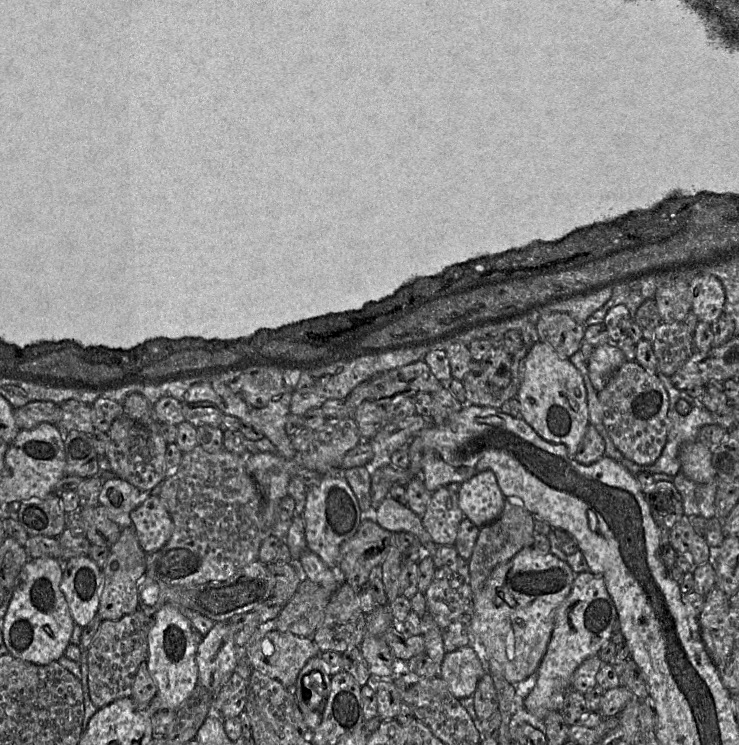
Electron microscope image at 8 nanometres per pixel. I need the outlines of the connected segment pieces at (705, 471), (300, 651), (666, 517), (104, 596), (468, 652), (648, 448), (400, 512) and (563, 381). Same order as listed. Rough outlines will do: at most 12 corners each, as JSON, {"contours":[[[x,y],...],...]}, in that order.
{"contours":[[[695,441],[680,452],[681,472],[696,483],[715,479],[711,450]],[[260,623],[245,645],[252,669],[293,690],[319,653],[312,637]],[[659,481],[645,494],[651,515],[671,530],[684,515],[672,481]],[[123,528],[102,568],[101,620],[139,608],[146,554]],[[470,646],[446,653],[439,676],[457,699],[484,674]],[[625,361],[598,393],[616,448],[660,457],[669,397],[657,373]],[[389,496],[375,521],[392,534],[410,533],[427,555],[438,547],[421,517]],[[550,344],[528,351],[520,417],[574,458],[590,424],[582,374]]]}

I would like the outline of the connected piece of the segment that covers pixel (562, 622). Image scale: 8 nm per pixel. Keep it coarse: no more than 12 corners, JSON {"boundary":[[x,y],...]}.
{"boundary":[[577,574],[524,699],[544,720],[575,670],[610,641],[604,578]]}

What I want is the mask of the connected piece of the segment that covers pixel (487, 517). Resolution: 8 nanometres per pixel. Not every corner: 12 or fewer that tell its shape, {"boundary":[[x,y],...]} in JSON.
{"boundary":[[491,470],[460,484],[465,518],[479,528],[506,500]]}

